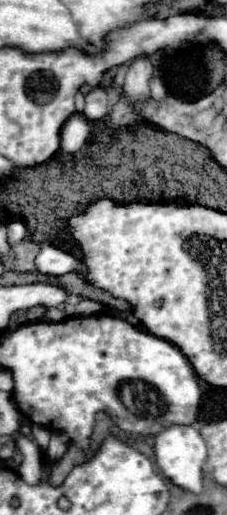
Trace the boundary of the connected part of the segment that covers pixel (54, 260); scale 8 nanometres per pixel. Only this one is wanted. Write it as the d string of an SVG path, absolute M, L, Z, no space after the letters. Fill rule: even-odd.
M45 243L39 251L39 255L35 257L35 267L39 273L43 275L65 275L75 271L77 267L77 259L69 253L65 253L63 249Z

